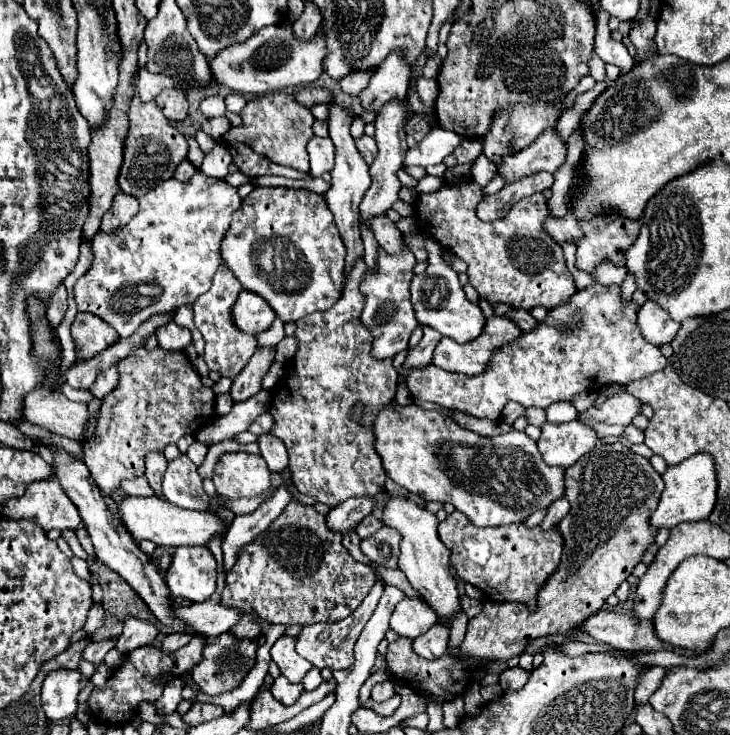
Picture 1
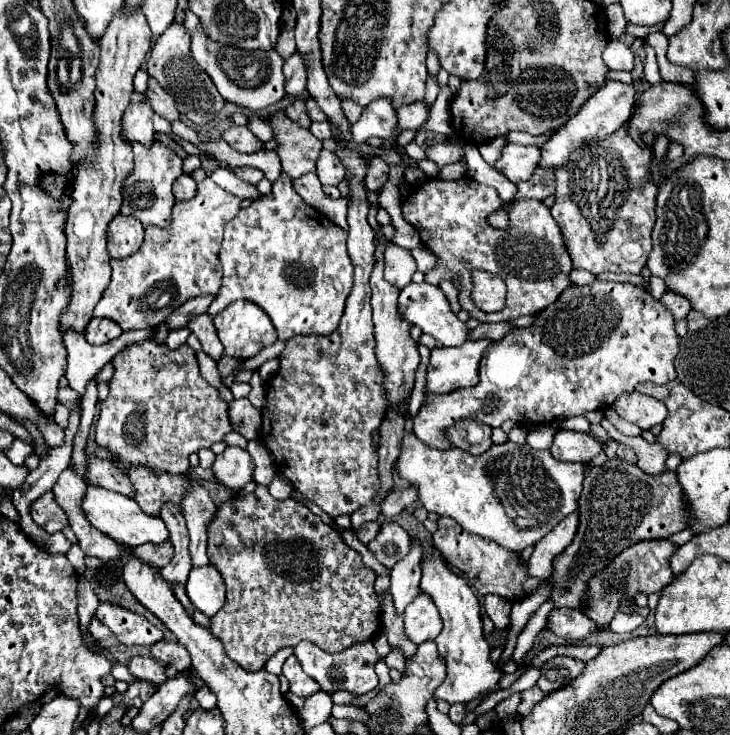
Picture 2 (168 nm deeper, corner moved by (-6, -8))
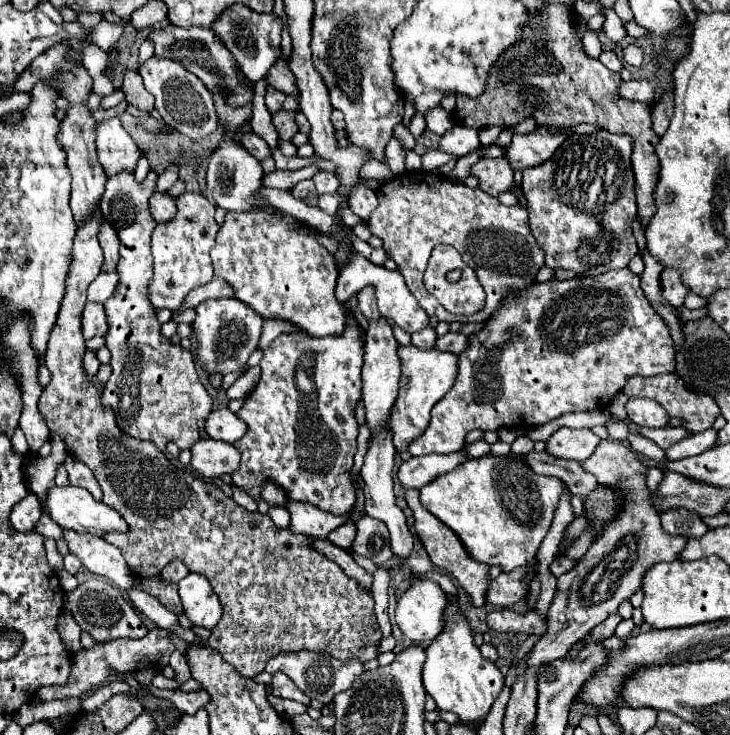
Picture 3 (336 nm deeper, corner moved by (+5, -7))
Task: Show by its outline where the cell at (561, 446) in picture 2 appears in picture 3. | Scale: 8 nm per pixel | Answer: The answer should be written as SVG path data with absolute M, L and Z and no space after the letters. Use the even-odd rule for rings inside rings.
M561 427L549 437L545 451L553 457L585 461L589 455L593 455L599 441L601 439L591 429Z

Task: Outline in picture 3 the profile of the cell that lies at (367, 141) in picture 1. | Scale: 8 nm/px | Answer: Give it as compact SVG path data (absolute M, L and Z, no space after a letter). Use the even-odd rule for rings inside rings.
M361 179L353 191L351 191L351 197L349 197L349 209L363 217L363 219L369 219L369 215L375 211L377 207L377 195L375 195L375 189L367 185L365 179Z

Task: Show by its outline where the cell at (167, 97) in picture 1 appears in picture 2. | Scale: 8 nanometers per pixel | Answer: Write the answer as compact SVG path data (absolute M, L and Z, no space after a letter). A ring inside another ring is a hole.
M148 78L148 88L146 88L146 98L152 106L152 110L156 114L160 114L162 118L166 118L168 122L180 120L180 114L176 110L176 104L172 100L172 96L168 96L164 92L164 88L160 88L160 84L154 78Z

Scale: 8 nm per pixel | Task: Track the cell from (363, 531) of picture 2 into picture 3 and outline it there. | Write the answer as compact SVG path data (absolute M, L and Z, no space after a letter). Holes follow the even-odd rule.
M347 521L347 523L343 523L343 525L339 525L337 529L333 529L331 533L329 533L329 541L331 543L335 543L337 547L341 547L341 549L351 549L351 543L355 541L355 535L357 535L357 527L355 527L355 521Z

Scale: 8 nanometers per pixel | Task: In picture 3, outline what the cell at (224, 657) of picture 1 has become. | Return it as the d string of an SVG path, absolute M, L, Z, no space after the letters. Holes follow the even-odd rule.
M169 691L167 699L171 699L177 709L181 709L183 713L193 715L197 709L205 707L205 703L209 701L209 693L207 691Z

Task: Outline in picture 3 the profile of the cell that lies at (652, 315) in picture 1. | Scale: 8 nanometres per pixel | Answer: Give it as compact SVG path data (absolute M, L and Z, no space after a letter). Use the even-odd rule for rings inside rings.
M665 269L661 273L661 295L663 295L665 301L669 301L675 307L683 305L683 299L687 295L687 287L681 285L681 279L679 279L677 271Z

